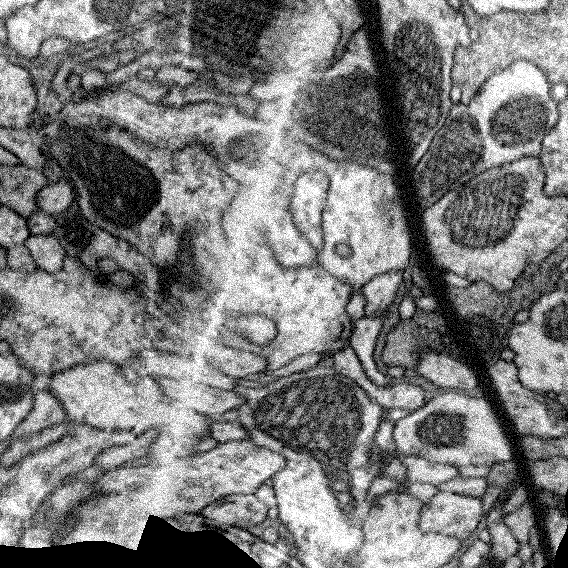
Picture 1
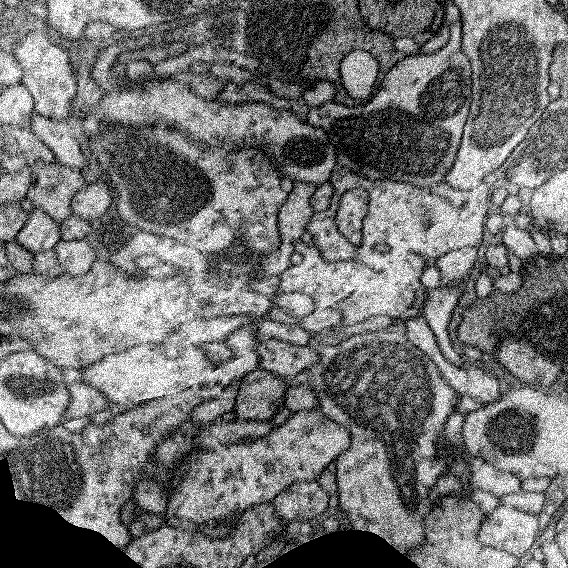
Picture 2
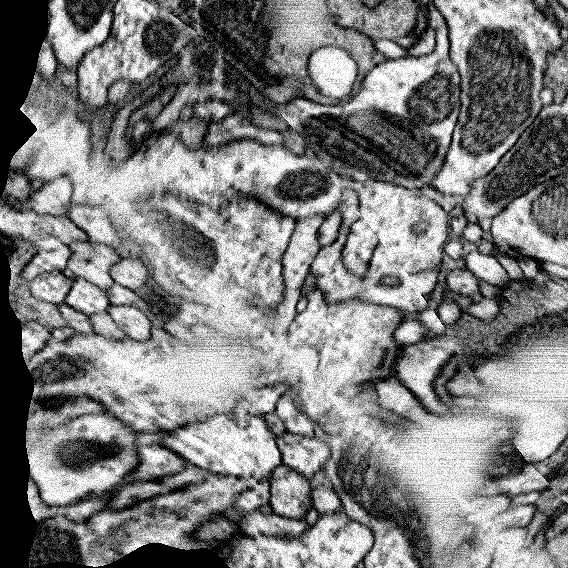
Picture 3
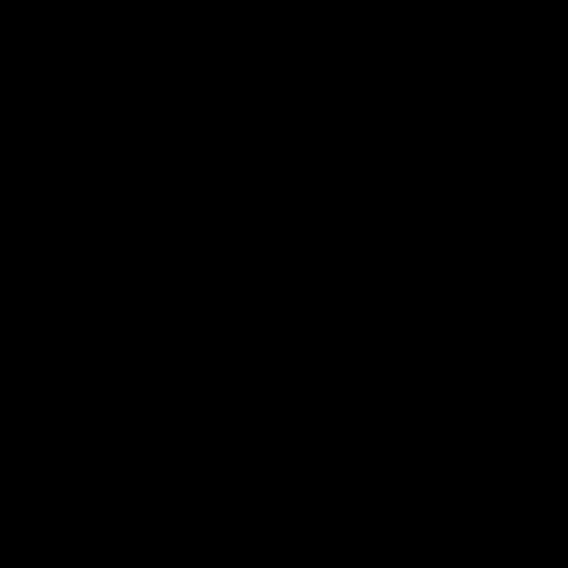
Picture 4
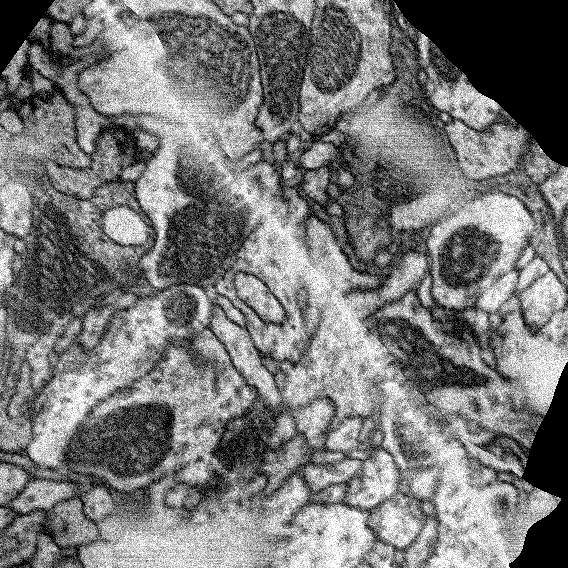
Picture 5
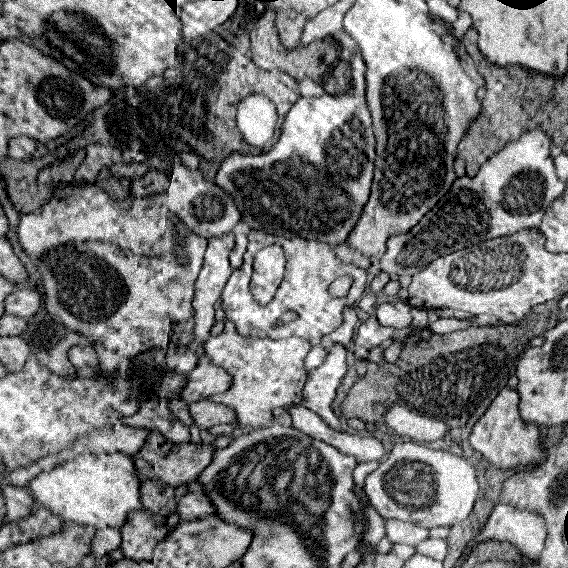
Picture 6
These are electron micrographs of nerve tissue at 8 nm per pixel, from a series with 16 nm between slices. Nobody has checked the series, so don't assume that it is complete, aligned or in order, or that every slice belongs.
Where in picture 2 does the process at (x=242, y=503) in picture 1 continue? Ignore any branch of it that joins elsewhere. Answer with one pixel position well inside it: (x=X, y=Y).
(x=305, y=500)

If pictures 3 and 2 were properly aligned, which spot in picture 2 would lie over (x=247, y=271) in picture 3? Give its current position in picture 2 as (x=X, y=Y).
(x=239, y=216)

